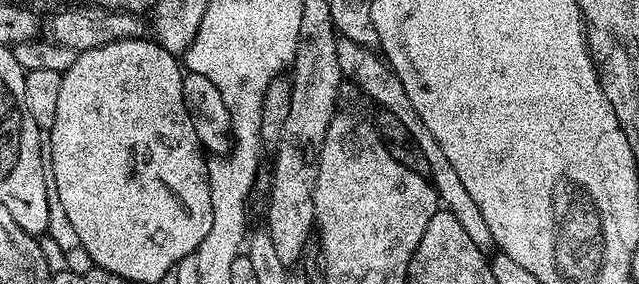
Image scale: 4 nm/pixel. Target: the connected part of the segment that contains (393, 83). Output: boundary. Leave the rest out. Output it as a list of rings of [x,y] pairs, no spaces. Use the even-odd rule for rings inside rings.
[[[338,37],[335,52],[339,55],[339,68],[341,69],[342,79],[346,83],[358,86],[367,97],[373,99],[374,103],[382,111],[393,114],[395,120],[401,121],[403,128],[407,128],[407,132],[411,132],[411,136],[415,136],[419,148],[423,151],[423,156],[427,156],[428,177],[437,190],[438,199],[443,203],[444,209],[451,211],[455,216],[455,220],[459,220],[460,226],[467,232],[467,236],[471,236],[471,240],[475,240],[475,248],[486,252],[492,251],[494,244],[491,228],[487,228],[487,220],[483,220],[483,212],[479,212],[479,207],[475,205],[475,200],[471,200],[471,195],[468,194],[467,188],[463,188],[463,180],[459,180],[458,174],[455,173],[455,168],[451,168],[451,160],[447,160],[443,148],[439,148],[438,142],[435,141],[435,136],[431,136],[431,131],[427,128],[427,124],[423,124],[423,119],[419,117],[419,112],[415,112],[415,107],[411,105],[411,100],[407,100],[407,91],[404,90],[399,76],[395,76],[395,72],[389,67],[388,62],[376,49],[363,44],[355,44],[355,40],[343,37]]]

